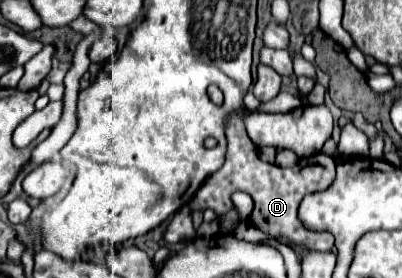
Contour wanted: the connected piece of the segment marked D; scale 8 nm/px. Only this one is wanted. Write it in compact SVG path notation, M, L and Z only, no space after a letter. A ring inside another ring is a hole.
M281 92L274 100L260 104L254 111L244 108L244 110L232 112L228 122L224 124L226 142L228 142L226 160L212 176L208 176L204 180L204 184L192 196L190 208L192 210L212 208L216 214L224 214L232 206L230 196L236 190L242 190L242 192L250 194L254 200L252 222L258 230L262 230L266 234L274 234L274 236L286 236L300 248L330 252L334 246L334 236L330 232L312 232L312 230L304 228L304 224L300 224L300 220L298 220L298 206L306 194L320 192L320 190L326 190L332 186L332 180L336 178L334 158L330 158L326 154L316 154L310 158L302 158L300 164L292 166L292 168L280 168L276 164L266 164L258 158L258 150L252 144L252 140L246 136L246 130L244 130L244 116L250 112L285 113L300 105L301 101L297 96Z

